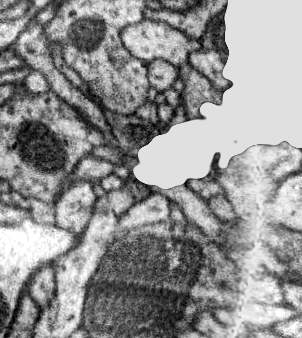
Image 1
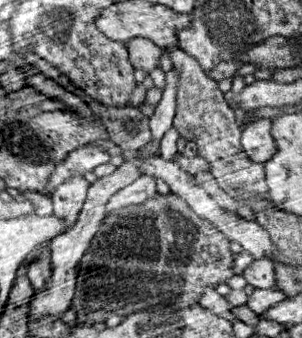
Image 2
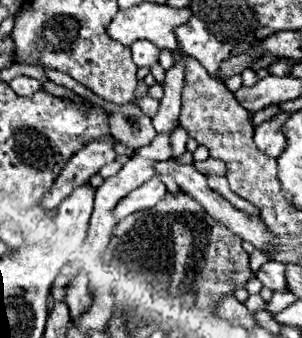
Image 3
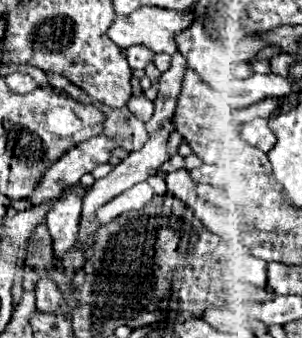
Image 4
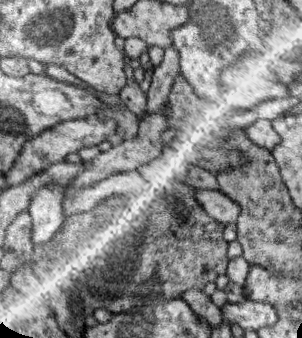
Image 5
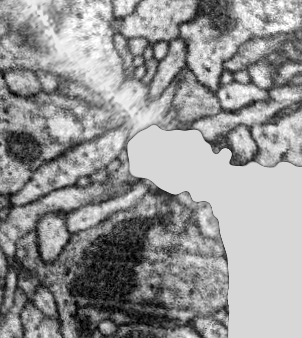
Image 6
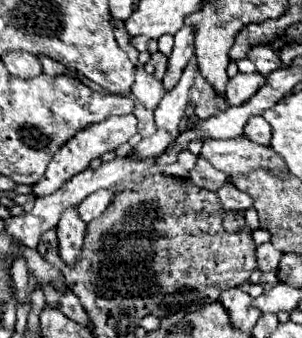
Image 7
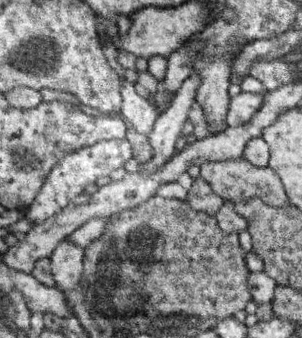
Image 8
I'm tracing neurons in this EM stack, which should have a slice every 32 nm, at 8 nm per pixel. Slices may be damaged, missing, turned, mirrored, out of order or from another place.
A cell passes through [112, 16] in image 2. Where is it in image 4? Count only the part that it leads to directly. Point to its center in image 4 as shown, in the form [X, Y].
[155, 27]

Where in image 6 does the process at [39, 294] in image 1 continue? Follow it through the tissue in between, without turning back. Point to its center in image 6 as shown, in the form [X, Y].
[44, 300]

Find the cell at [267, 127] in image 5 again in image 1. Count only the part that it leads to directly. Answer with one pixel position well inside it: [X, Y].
[286, 158]

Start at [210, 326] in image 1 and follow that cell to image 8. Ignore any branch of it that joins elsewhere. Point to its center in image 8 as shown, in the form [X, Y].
[232, 334]

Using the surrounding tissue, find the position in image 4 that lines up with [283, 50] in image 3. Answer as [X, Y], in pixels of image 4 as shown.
[279, 46]

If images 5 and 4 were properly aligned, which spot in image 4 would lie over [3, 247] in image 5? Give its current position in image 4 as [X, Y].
[24, 268]

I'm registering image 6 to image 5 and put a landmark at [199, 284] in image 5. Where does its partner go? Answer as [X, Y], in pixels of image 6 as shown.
[209, 308]

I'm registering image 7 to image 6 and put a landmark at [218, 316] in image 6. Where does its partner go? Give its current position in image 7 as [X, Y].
[243, 285]

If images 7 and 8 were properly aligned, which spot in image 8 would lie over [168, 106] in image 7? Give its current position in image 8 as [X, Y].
[161, 129]

